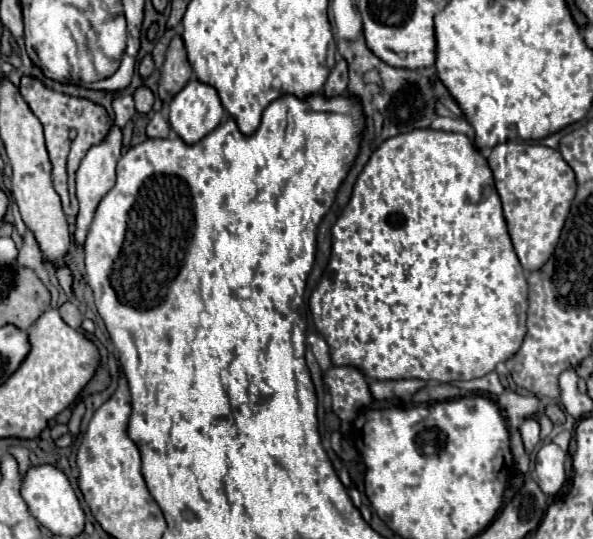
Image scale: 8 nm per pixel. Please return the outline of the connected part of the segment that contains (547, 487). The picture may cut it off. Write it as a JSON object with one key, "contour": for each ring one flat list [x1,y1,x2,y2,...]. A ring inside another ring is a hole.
{"contour":[[547,442,539,448,535,456,535,470,539,476,539,488,545,494,555,494,563,482,565,482,565,452,553,444]]}

